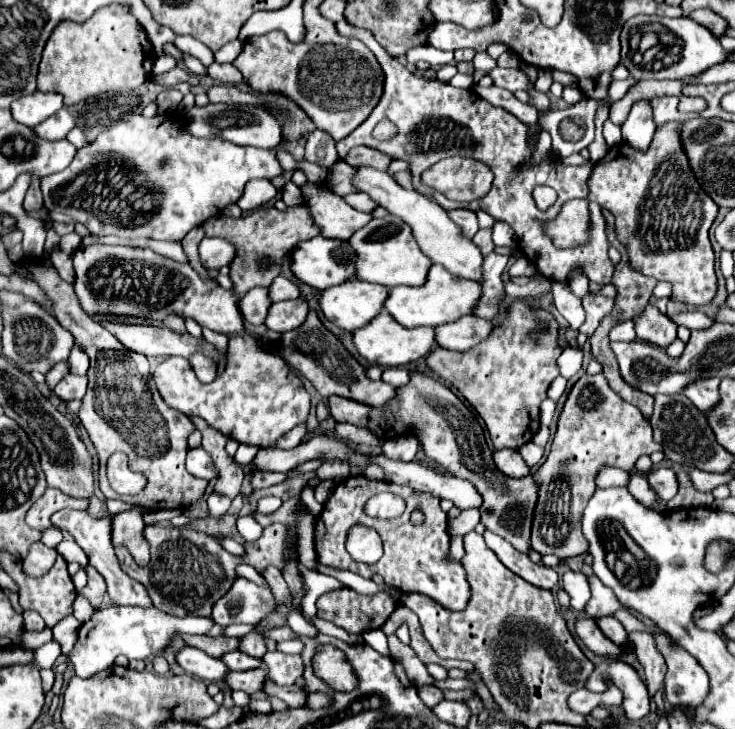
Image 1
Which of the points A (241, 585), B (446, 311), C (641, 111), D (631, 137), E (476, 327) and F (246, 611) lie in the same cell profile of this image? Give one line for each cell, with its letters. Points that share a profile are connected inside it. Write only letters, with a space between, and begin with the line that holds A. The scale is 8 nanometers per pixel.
A F
B
C D
E

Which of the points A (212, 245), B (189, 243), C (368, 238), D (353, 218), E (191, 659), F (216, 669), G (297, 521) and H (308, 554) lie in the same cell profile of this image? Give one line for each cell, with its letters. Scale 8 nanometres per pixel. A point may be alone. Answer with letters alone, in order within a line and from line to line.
A
B
C
D
E F
G H

